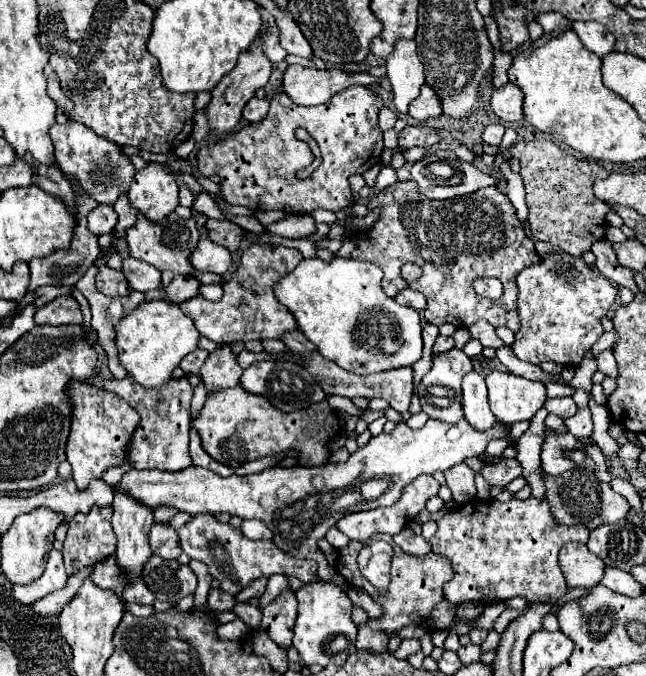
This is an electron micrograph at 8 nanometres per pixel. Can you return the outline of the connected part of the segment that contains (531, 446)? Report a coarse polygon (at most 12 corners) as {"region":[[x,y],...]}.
{"region":[[542,407],[516,443],[516,459],[532,495],[546,501],[540,475],[546,415]]}

